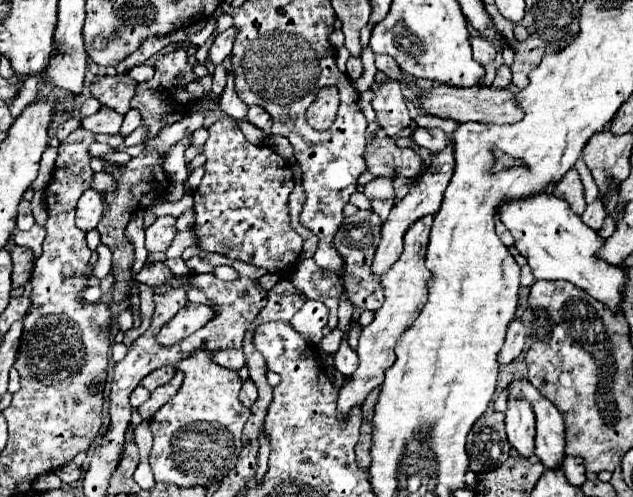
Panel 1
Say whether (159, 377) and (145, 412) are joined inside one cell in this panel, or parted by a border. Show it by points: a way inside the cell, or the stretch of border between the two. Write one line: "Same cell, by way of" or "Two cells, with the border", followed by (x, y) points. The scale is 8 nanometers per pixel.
Two cells, with the border (151, 393), (170, 382), (177, 369)

